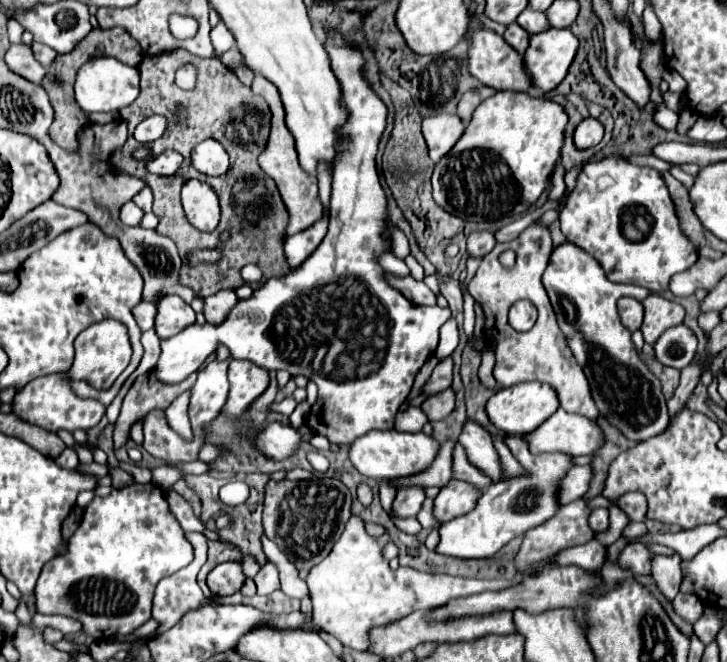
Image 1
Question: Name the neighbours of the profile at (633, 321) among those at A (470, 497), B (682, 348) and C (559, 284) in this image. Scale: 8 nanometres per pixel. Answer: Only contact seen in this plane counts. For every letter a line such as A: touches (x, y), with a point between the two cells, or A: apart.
A: apart
B: apart
C: touches (618, 313)

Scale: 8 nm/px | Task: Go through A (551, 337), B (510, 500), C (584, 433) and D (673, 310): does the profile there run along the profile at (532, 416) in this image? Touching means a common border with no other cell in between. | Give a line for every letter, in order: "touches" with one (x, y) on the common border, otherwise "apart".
A: touches (535, 381)
B: touches (515, 434)
C: touches (541, 422)
D: apart

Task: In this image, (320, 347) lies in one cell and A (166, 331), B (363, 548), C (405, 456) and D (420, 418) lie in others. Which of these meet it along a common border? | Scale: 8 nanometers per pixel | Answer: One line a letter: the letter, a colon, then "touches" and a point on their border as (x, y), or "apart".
A: touches (179, 332)
B: apart
C: touches (368, 431)
D: touches (394, 419)

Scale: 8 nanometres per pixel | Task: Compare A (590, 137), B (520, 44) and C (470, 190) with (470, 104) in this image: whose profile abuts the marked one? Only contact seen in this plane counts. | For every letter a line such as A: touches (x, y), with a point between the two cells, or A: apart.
A: apart
B: apart
C: touches (478, 105)

